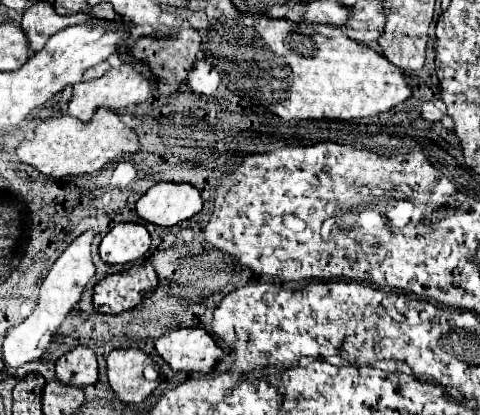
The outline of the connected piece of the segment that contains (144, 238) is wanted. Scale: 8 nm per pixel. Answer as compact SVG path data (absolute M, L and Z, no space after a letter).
M118 223L100 243L100 257L110 265L136 261L150 249L150 235L144 225Z

